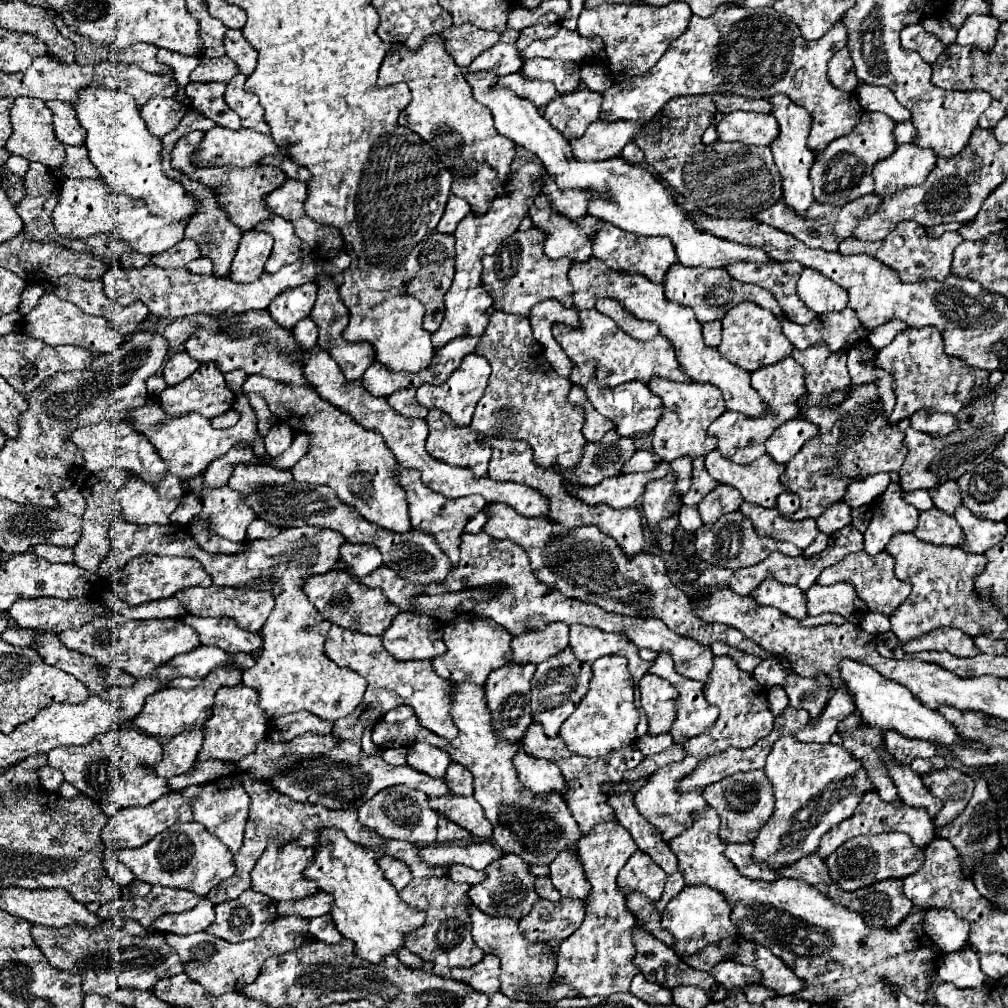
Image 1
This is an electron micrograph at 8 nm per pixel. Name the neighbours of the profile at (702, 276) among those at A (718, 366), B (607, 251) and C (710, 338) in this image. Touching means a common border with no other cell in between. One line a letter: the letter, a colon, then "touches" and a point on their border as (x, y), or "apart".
A: touches (680, 304)
B: touches (667, 270)
C: touches (711, 321)

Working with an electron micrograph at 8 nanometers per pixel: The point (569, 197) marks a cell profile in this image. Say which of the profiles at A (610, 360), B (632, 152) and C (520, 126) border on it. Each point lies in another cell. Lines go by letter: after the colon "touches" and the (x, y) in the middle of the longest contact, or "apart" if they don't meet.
A: apart
B: apart
C: touches (571, 189)

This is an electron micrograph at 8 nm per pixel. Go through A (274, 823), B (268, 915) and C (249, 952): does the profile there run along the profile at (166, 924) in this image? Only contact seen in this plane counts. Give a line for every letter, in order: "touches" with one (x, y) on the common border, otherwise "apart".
A: touches (210, 900)
B: touches (213, 920)
C: touches (184, 934)

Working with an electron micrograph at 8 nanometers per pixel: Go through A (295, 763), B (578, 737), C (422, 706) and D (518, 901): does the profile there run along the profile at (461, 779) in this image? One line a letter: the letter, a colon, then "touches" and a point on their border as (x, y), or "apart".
A: touches (448, 786)
B: apart
C: apart
D: apart

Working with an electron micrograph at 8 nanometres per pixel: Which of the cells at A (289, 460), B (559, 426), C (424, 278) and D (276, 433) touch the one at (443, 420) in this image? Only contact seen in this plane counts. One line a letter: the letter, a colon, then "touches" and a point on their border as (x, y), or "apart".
A: apart
B: touches (474, 430)
C: apart
D: apart

